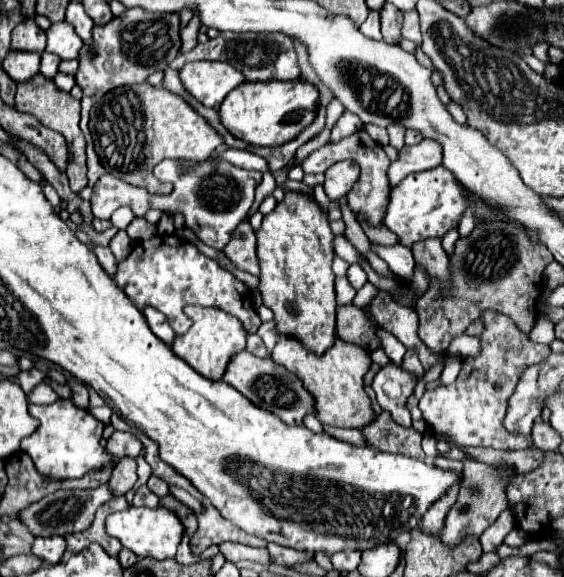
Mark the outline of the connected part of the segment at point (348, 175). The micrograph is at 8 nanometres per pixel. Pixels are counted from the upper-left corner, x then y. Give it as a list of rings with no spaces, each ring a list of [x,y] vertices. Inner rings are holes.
[[[338,161],[324,175],[326,175],[324,181],[326,195],[332,201],[338,201],[344,195],[348,195],[348,189],[352,189],[352,185],[358,181],[360,167],[354,161]]]

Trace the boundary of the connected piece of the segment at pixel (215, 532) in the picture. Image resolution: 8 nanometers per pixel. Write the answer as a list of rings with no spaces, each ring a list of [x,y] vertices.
[[[208,503],[204,505],[206,505],[204,513],[198,515],[198,531],[190,539],[192,555],[200,555],[206,547],[218,545],[222,541],[236,541],[236,543],[244,543],[250,547],[266,547],[264,539],[254,537],[254,535],[244,535],[240,529],[236,529],[232,523],[220,517],[220,513],[212,509],[212,505]]]

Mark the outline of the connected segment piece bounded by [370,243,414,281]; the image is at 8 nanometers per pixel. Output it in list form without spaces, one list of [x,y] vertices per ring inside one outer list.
[[[370,243],[370,249],[372,249],[372,253],[376,253],[378,257],[382,257],[388,263],[388,267],[398,275],[398,279],[412,281],[412,277],[414,277],[414,257],[412,257],[412,251],[408,247],[402,247],[402,245],[384,247],[384,245]]]

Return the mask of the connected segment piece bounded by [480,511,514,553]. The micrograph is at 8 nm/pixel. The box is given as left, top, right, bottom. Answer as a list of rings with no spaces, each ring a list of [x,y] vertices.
[[[504,511],[482,535],[480,535],[480,543],[484,553],[488,551],[496,551],[496,547],[504,541],[504,537],[514,529],[514,521],[512,515],[508,511]]]

